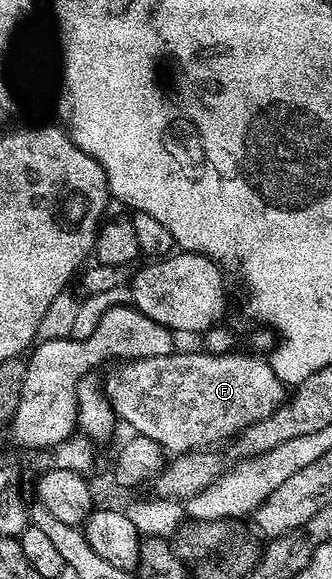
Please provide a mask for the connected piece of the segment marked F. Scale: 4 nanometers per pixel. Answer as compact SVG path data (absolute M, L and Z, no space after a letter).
M176 352L156 358L127 360L116 365L119 366L116 370L109 371L107 379L102 379L102 390L120 423L128 422L134 433L156 441L164 451L176 455L188 454L190 450L215 448L220 445L218 442L223 442L226 438L234 439L245 428L249 428L249 424L265 420L265 416L273 413L285 400L285 387L273 372L270 361L266 357L258 358L255 354L239 353Z

